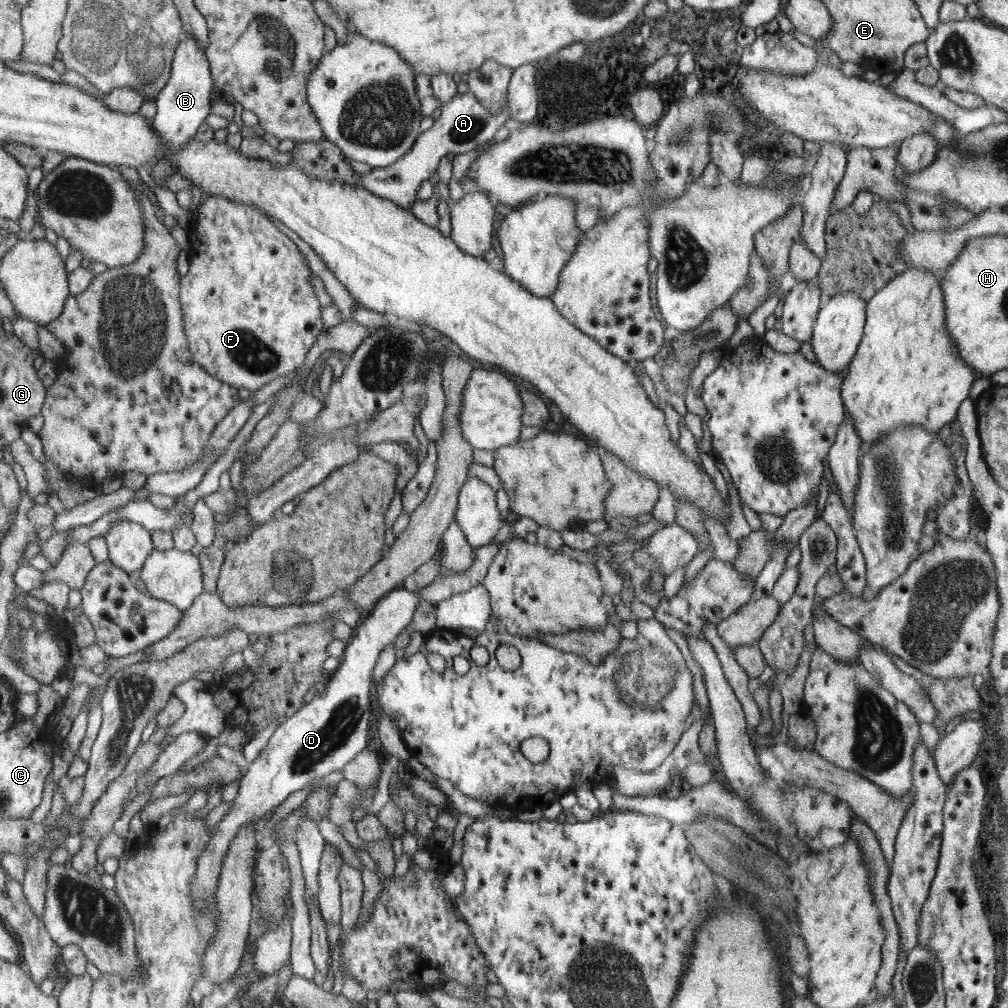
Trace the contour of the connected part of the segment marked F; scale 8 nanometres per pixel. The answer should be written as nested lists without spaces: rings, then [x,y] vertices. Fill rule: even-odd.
[[[208,197],[204,204],[200,206],[196,220],[196,254],[189,258],[190,270],[186,276],[181,278],[181,309],[185,315],[186,334],[189,339],[189,346],[194,360],[201,363],[201,366],[216,378],[221,379],[222,382],[229,383],[230,385],[239,388],[247,388],[249,391],[256,391],[262,388],[268,382],[272,382],[278,376],[286,376],[290,372],[294,372],[302,366],[306,360],[307,354],[310,352],[312,346],[316,342],[318,335],[322,332],[322,306],[314,294],[314,288],[310,284],[309,264],[300,253],[298,246],[286,234],[283,234],[268,217],[262,214],[258,209],[252,209],[246,205],[228,201],[224,197]]]

